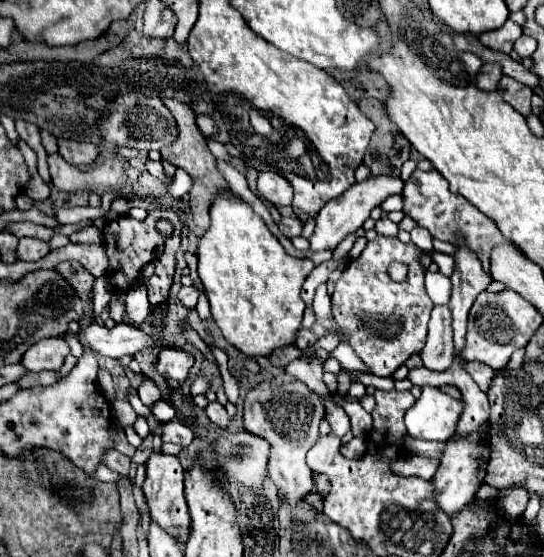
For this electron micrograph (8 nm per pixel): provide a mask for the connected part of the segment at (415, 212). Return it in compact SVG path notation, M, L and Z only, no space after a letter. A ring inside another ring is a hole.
M414 170L404 186L402 196L404 196L404 214L408 214L418 226L430 230L434 238L446 242L454 242L454 234L458 232L464 234L470 248L480 256L484 270L490 270L490 250L496 244L506 242L506 238L500 234L496 224L480 210L476 210L466 198L460 198L460 194L452 194L448 190L448 182L438 170L430 170L430 172Z

